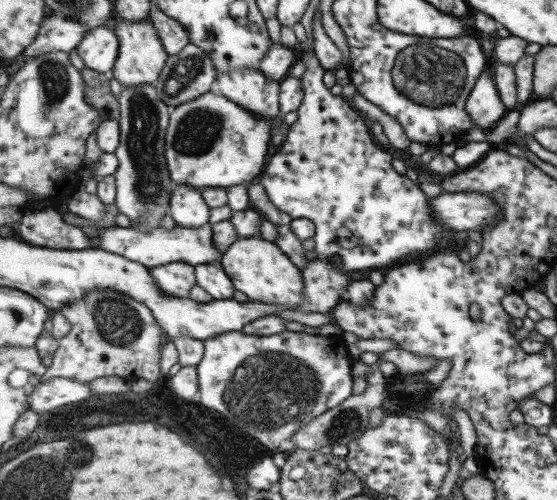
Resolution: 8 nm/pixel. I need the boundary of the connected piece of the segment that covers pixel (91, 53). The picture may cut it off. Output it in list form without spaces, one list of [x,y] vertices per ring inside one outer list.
[[[112,25],[97,27],[89,30],[76,52],[86,67],[111,74],[120,56],[120,37]]]

